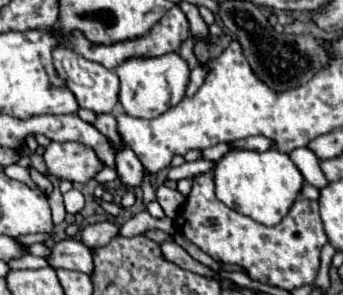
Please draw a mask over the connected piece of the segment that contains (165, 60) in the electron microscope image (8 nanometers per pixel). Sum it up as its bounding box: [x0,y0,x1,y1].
[117,54,189,118]

